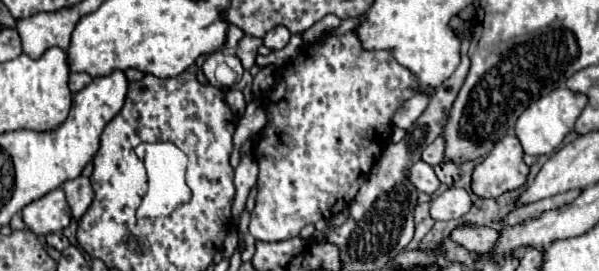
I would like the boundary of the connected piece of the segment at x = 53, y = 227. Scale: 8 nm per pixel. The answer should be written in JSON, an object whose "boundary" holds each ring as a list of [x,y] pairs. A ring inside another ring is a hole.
{"boundary":[[[55,188],[43,198],[27,204],[21,214],[27,228],[37,236],[59,232],[71,222],[71,208],[61,188]]]}

